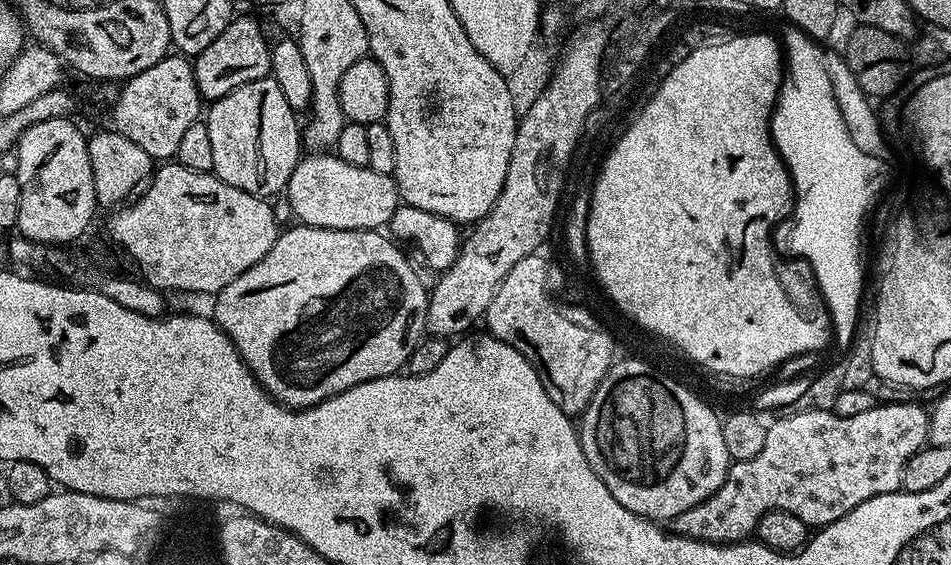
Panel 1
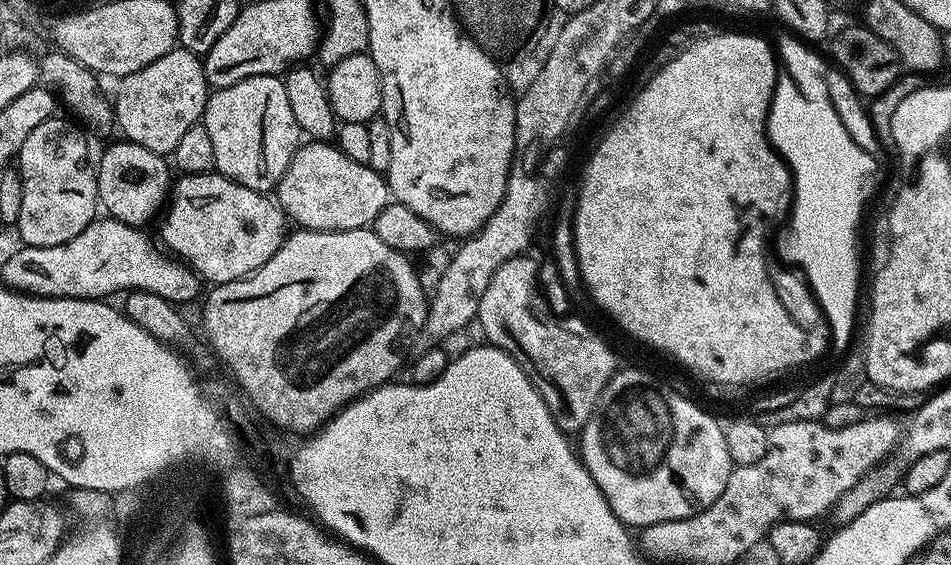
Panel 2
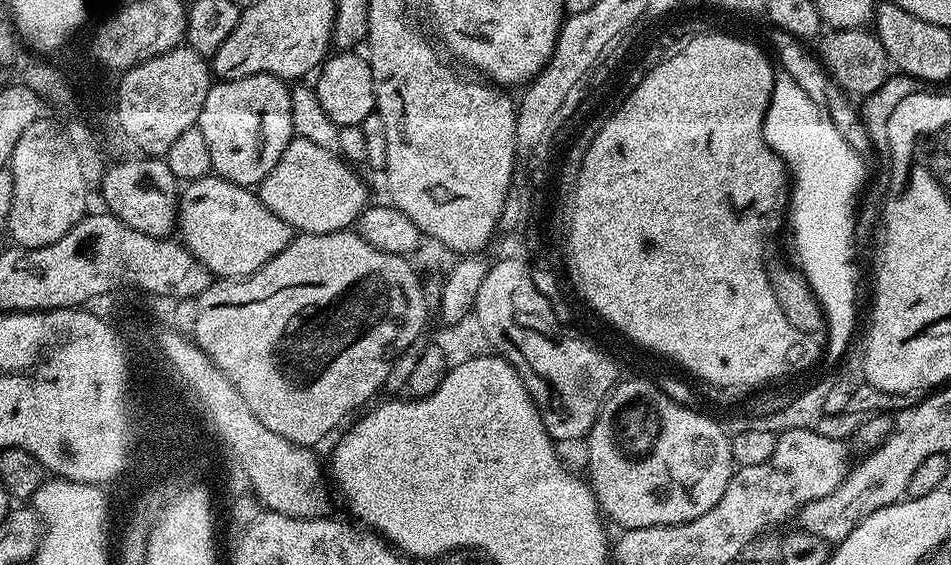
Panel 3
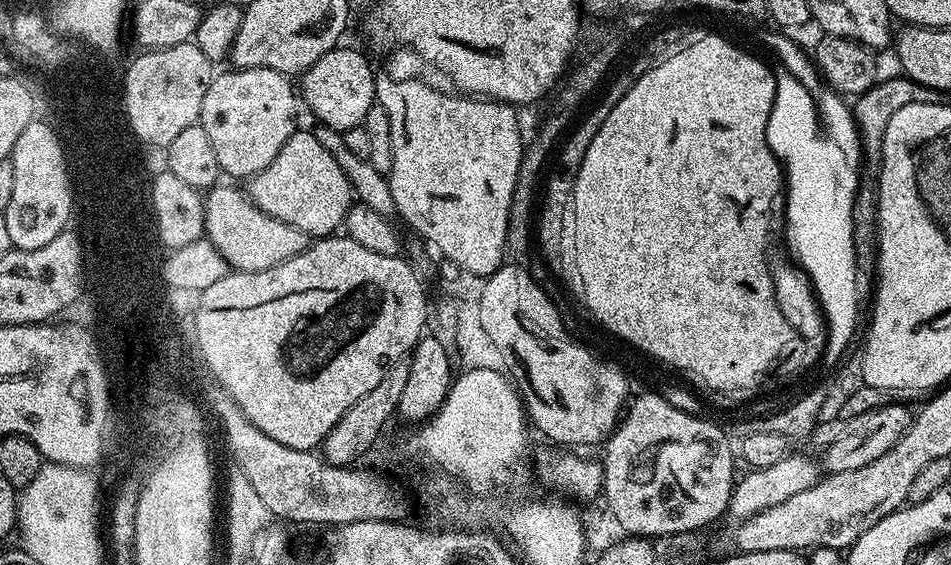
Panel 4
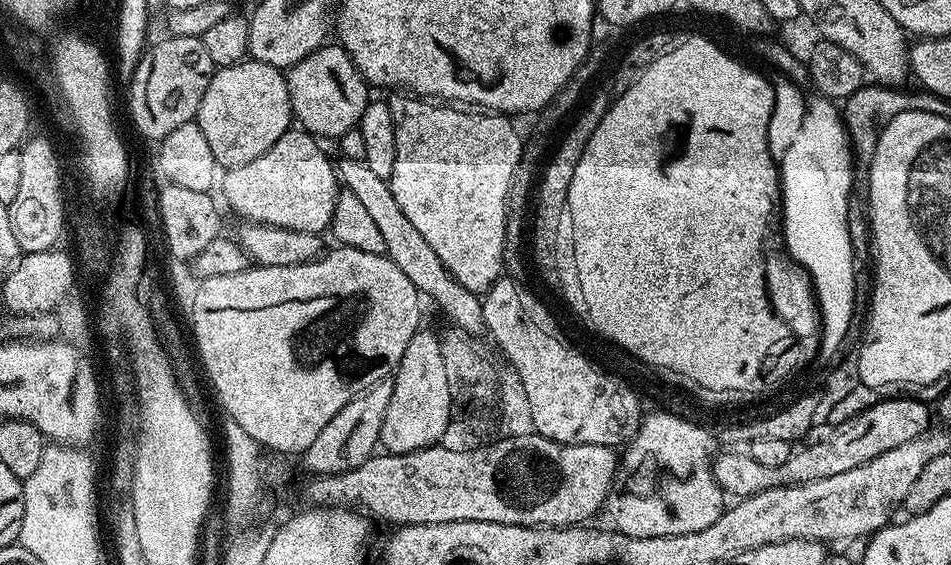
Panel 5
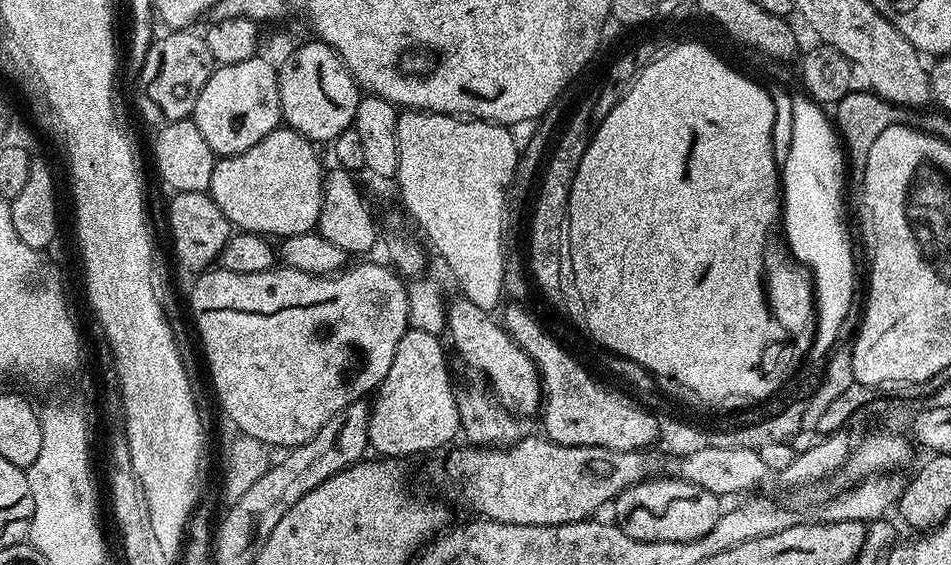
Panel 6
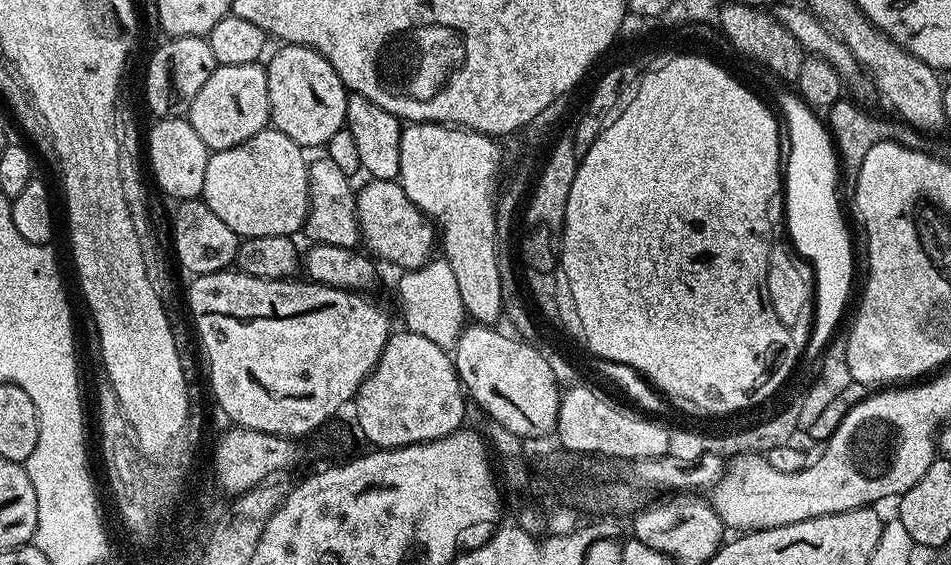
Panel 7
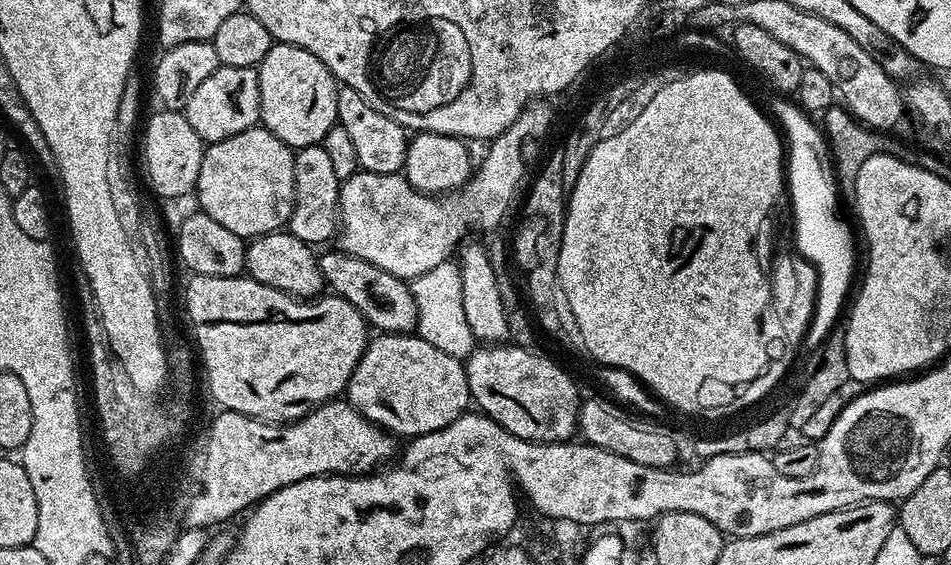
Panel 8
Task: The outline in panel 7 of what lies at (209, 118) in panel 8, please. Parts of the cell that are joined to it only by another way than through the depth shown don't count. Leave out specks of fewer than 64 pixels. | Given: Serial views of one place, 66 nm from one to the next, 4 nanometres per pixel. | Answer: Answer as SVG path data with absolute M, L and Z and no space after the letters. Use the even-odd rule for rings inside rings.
M257 62L246 66L217 66L214 74L206 78L202 90L194 94L194 102L188 107L186 118L194 126L198 138L206 142L209 153L221 152L230 146L254 138L270 124L270 90L266 86L267 67Z

